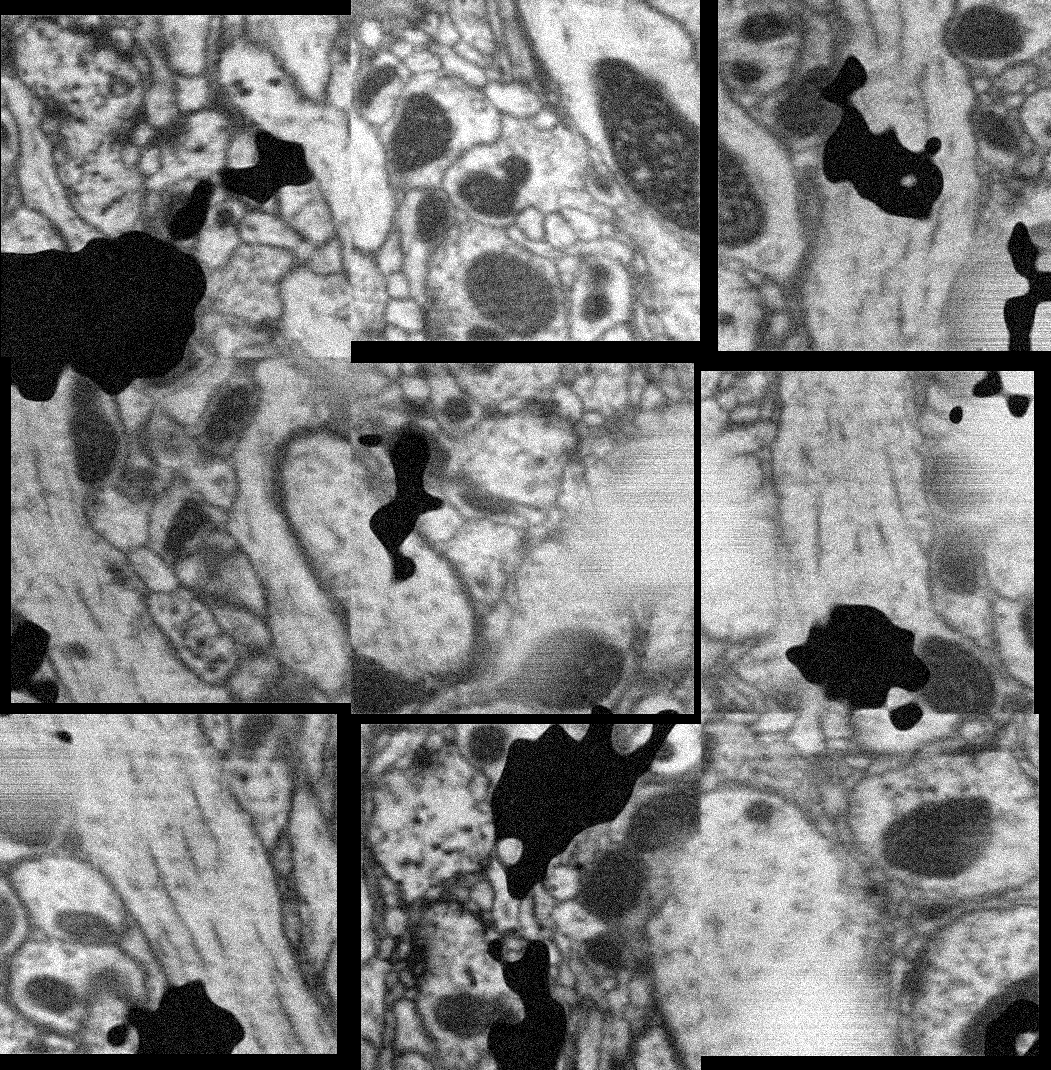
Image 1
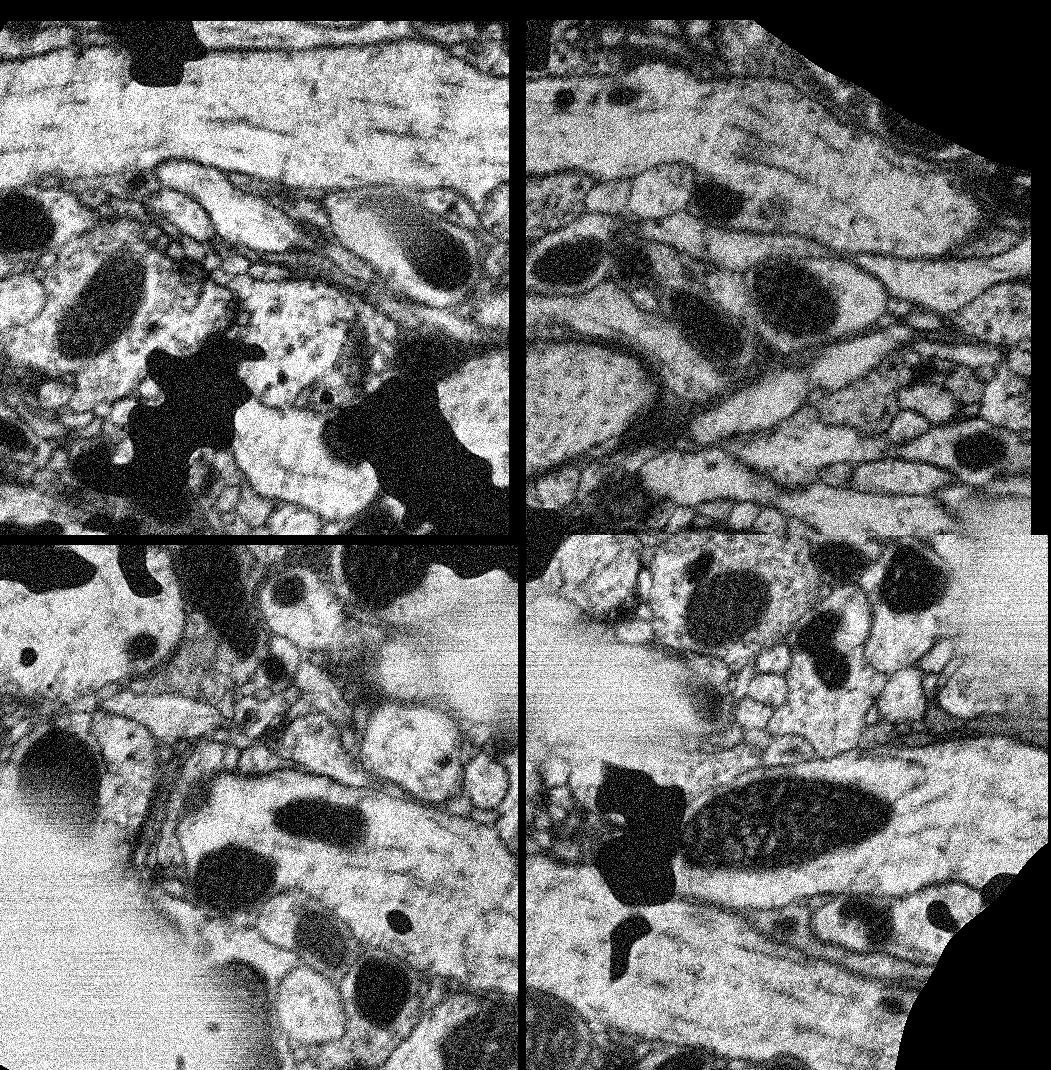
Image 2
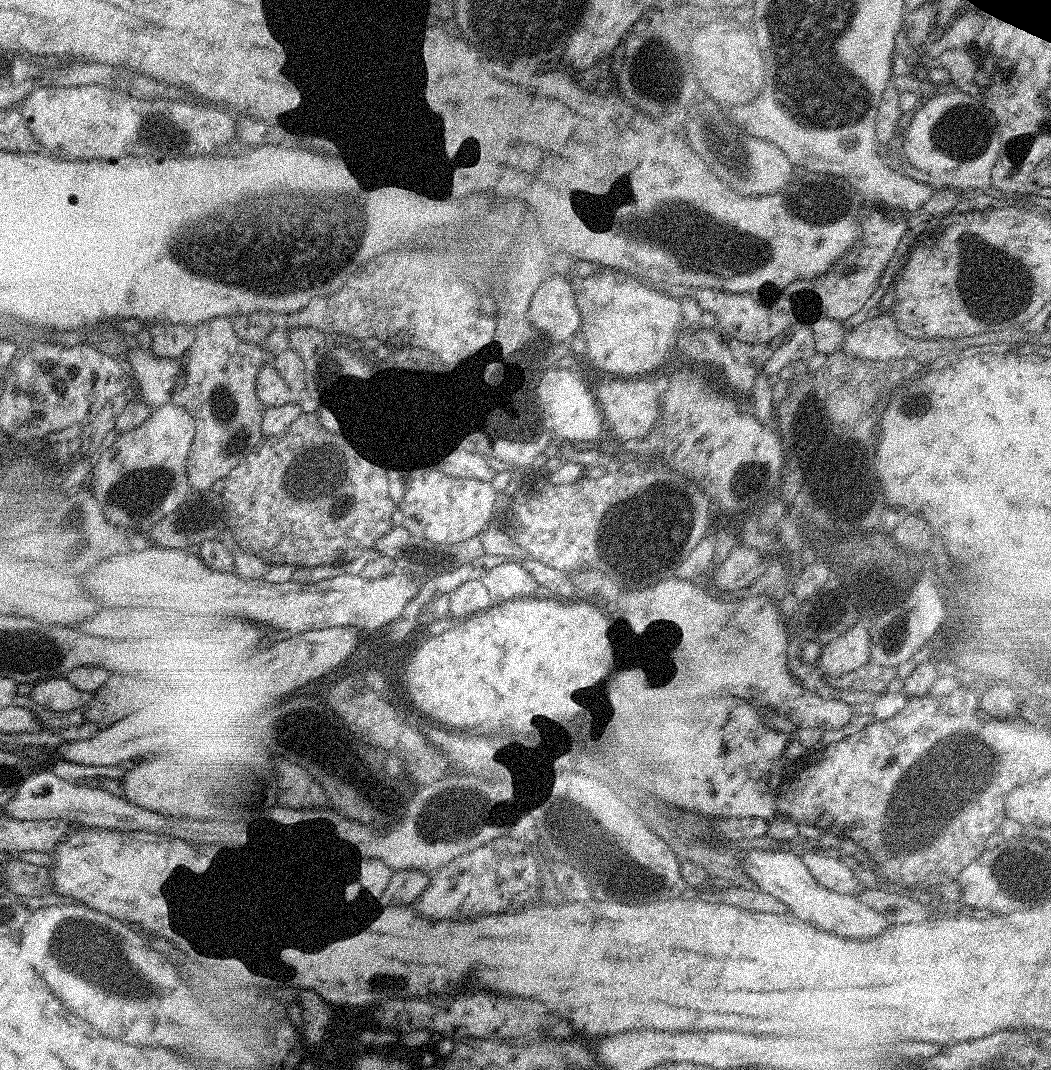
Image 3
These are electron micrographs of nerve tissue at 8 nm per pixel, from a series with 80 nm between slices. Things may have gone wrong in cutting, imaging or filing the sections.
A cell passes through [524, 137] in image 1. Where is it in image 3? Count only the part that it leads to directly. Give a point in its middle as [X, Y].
[220, 387]

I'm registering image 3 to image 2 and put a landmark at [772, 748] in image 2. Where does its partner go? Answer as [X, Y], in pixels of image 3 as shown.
[273, 329]

